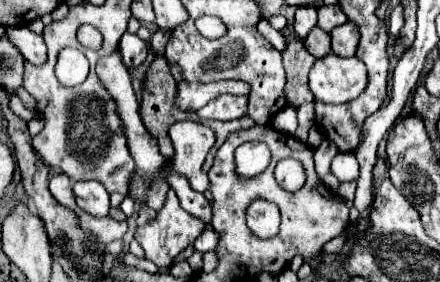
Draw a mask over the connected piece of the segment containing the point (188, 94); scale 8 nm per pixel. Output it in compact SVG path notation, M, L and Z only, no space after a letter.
M181 81L177 87L176 105L184 111L198 111L200 107L224 93L248 95L248 85L244 81L218 81L208 84Z

